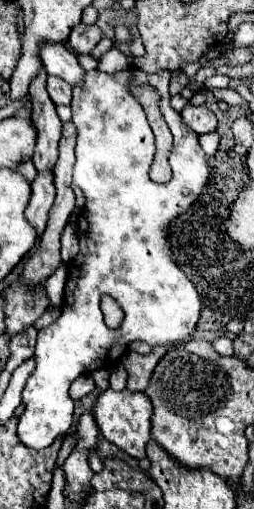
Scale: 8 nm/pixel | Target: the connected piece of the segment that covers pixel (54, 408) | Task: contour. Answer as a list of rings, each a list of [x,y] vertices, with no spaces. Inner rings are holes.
[[[88,71],[84,73],[84,89],[80,85],[74,87],[72,97],[72,121],[78,127],[76,141],[76,165],[74,165],[74,185],[84,191],[86,211],[78,220],[78,238],[80,240],[78,255],[68,265],[68,281],[64,289],[64,305],[62,315],[52,325],[38,331],[38,343],[34,351],[34,373],[28,377],[22,403],[24,413],[18,419],[18,439],[30,449],[44,449],[52,445],[52,441],[72,427],[72,411],[74,403],[68,395],[70,383],[82,373],[92,373],[100,367],[112,367],[126,351],[132,341],[146,341],[152,347],[158,345],[178,345],[186,341],[200,317],[200,299],[190,283],[190,279],[174,265],[170,251],[166,249],[166,237],[170,229],[170,221],[174,221],[180,213],[184,213],[202,193],[208,183],[210,167],[202,147],[198,145],[198,135],[182,121],[180,113],[170,107],[170,71],[148,75],[144,71],[120,71],[114,75],[102,73],[100,79],[88,79]],[[148,85],[160,95],[160,111],[174,135],[174,147],[170,153],[172,179],[164,185],[154,183],[148,177],[152,159],[154,159],[154,135],[146,121],[144,107],[136,103],[132,95],[132,87]],[[100,295],[112,295],[124,309],[124,321],[118,329],[108,329],[104,323],[104,315],[100,311]]]

